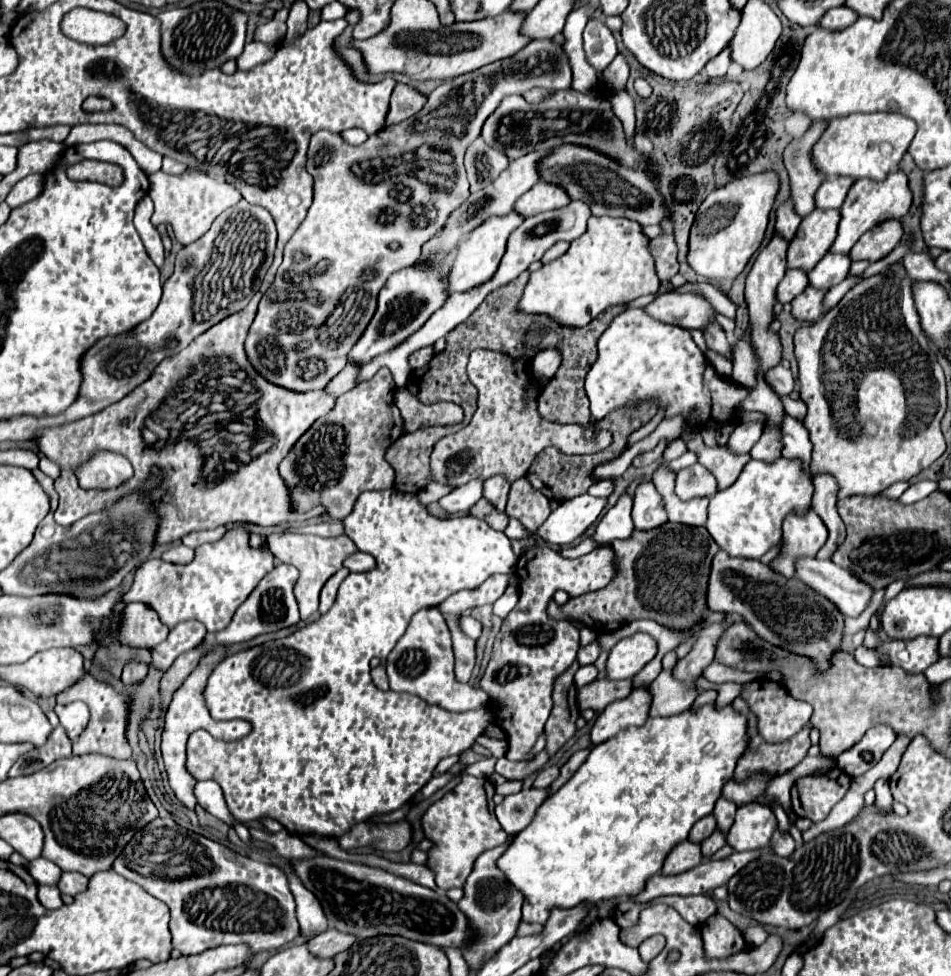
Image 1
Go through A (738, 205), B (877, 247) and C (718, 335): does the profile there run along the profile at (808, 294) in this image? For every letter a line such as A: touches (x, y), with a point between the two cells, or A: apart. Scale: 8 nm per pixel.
A: apart
B: apart
C: apart

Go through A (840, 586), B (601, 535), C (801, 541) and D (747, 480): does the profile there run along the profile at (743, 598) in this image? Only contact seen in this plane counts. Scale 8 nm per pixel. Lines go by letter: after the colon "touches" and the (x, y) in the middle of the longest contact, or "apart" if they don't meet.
A: touches (821, 595)
B: apart
C: touches (780, 573)
D: touches (738, 556)

